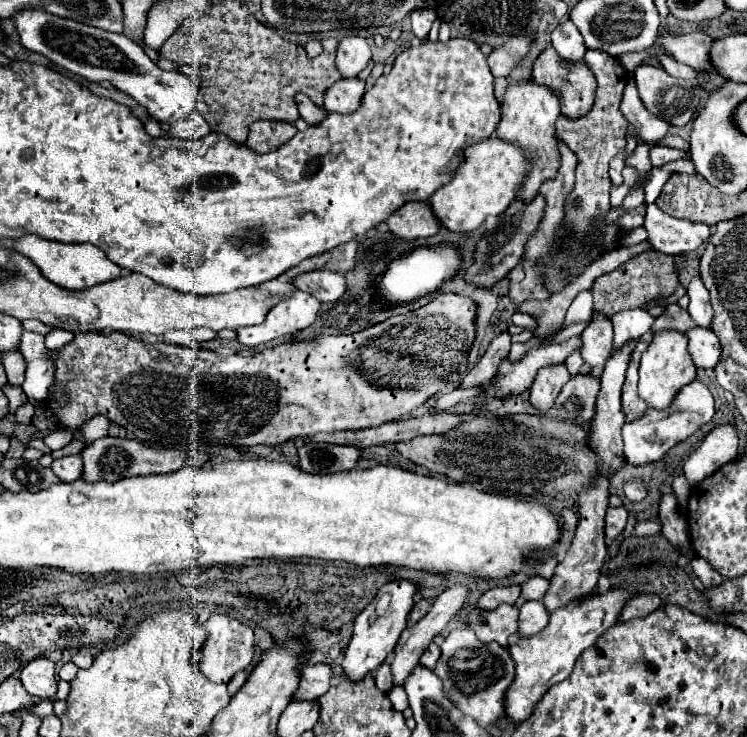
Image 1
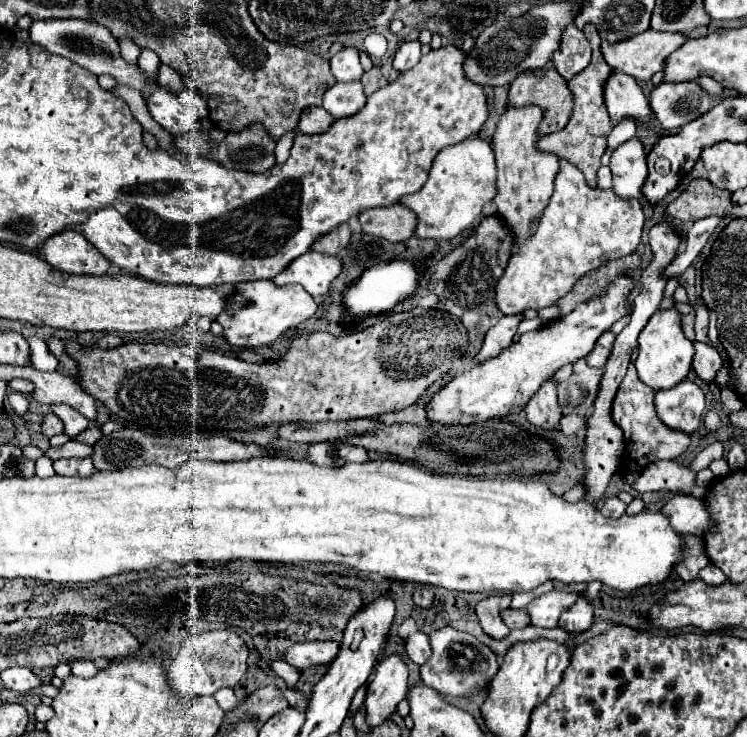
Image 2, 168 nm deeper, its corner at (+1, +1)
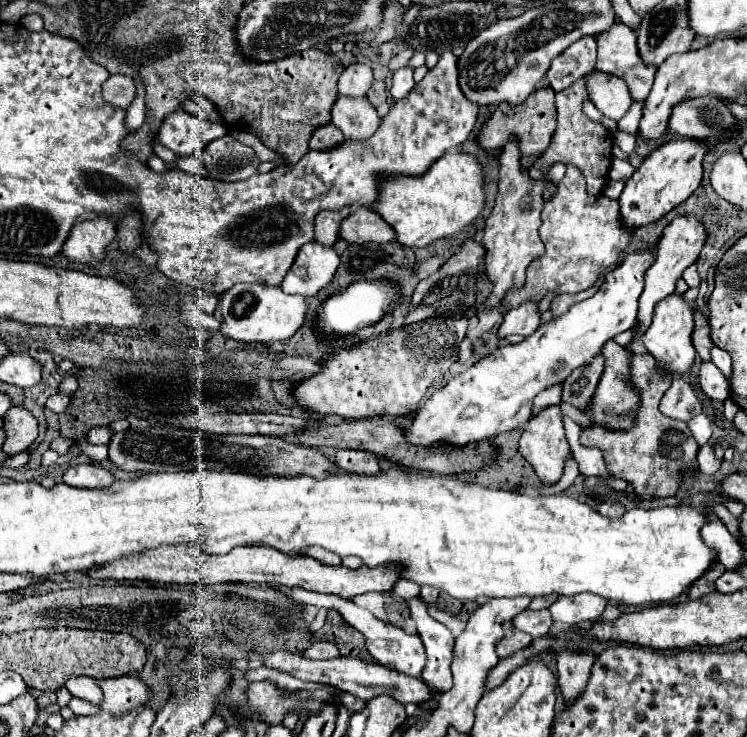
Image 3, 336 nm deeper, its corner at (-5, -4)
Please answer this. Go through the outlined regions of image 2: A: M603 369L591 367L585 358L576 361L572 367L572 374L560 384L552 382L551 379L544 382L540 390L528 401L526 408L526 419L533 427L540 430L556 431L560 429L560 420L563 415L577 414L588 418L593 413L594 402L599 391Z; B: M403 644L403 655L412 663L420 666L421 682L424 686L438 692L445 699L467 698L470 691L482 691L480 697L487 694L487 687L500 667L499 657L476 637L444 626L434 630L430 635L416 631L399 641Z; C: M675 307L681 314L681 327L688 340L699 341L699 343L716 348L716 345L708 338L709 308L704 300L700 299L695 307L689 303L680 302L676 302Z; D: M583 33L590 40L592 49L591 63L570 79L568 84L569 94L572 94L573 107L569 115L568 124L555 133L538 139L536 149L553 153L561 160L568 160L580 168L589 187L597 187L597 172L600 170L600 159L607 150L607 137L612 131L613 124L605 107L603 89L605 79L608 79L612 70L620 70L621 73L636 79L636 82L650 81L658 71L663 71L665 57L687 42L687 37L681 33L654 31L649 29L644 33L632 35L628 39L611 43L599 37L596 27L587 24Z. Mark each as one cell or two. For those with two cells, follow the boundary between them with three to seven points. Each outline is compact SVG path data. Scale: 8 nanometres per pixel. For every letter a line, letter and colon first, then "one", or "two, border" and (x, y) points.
A: two, border (557, 384), (556, 399), (563, 414)
B: two, border (428, 635), (428, 645), (431, 653), (421, 666)
C: two, border (694, 307), (693, 333), (695, 339)
D: two, border (601, 39), (599, 43), (601, 56), (613, 69)

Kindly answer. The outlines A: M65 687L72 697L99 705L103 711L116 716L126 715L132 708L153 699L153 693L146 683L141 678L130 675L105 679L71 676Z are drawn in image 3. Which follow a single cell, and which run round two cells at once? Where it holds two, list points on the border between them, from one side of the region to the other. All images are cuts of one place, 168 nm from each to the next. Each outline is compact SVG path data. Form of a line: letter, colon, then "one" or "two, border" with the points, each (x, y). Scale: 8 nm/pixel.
A: two, border (96, 679), (96, 685), (102, 693), (100, 705)

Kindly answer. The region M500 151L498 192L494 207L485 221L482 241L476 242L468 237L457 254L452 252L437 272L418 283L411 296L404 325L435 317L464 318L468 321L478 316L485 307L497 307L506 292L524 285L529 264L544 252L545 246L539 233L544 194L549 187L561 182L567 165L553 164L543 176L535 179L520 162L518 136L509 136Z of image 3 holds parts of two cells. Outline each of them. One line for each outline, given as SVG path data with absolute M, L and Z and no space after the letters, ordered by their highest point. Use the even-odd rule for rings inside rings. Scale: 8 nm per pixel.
M515 135L509 136L509 140L500 151L498 192L494 207L485 221L481 241L486 250L486 275L494 284L485 302L487 308L497 307L506 292L524 285L529 264L544 252L545 246L539 233L542 225L541 212L545 204L544 194L549 187L561 182L567 169L567 165L556 163L538 179L530 177L528 169L523 168L520 162L521 149L518 136Z
M470 237L463 243L457 254L452 252L447 262L437 272L424 278L415 287L404 325L435 317L464 318L468 321L478 316L480 311L484 311L485 302L494 288L492 280L486 275L484 261L486 250L481 242L476 242Z

